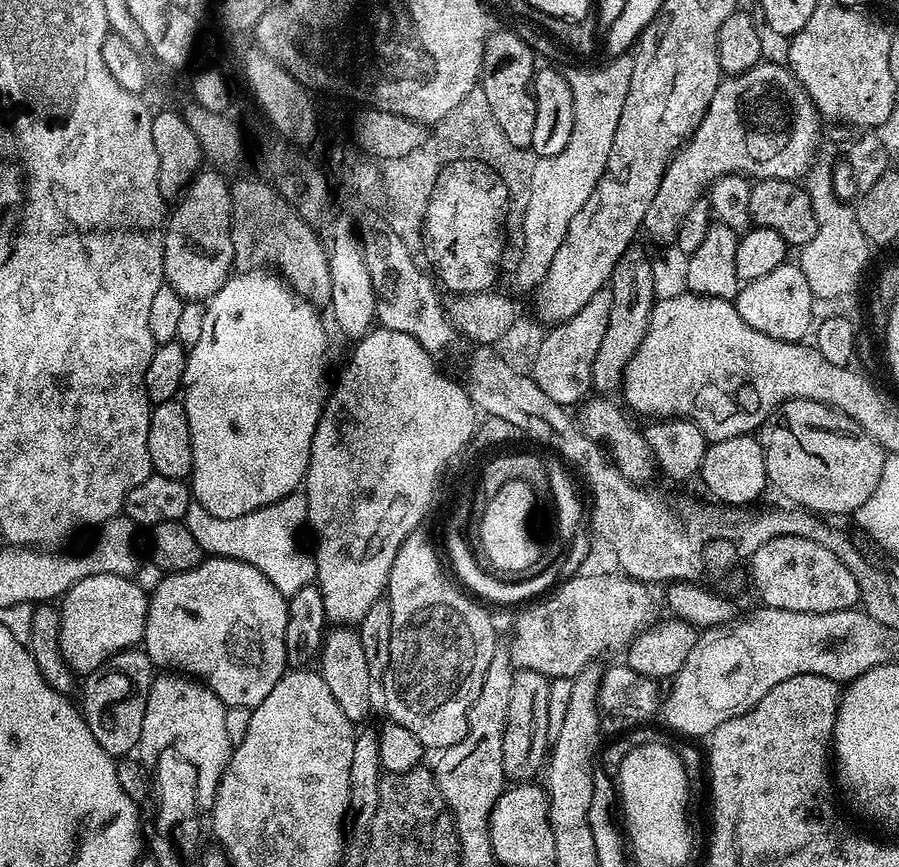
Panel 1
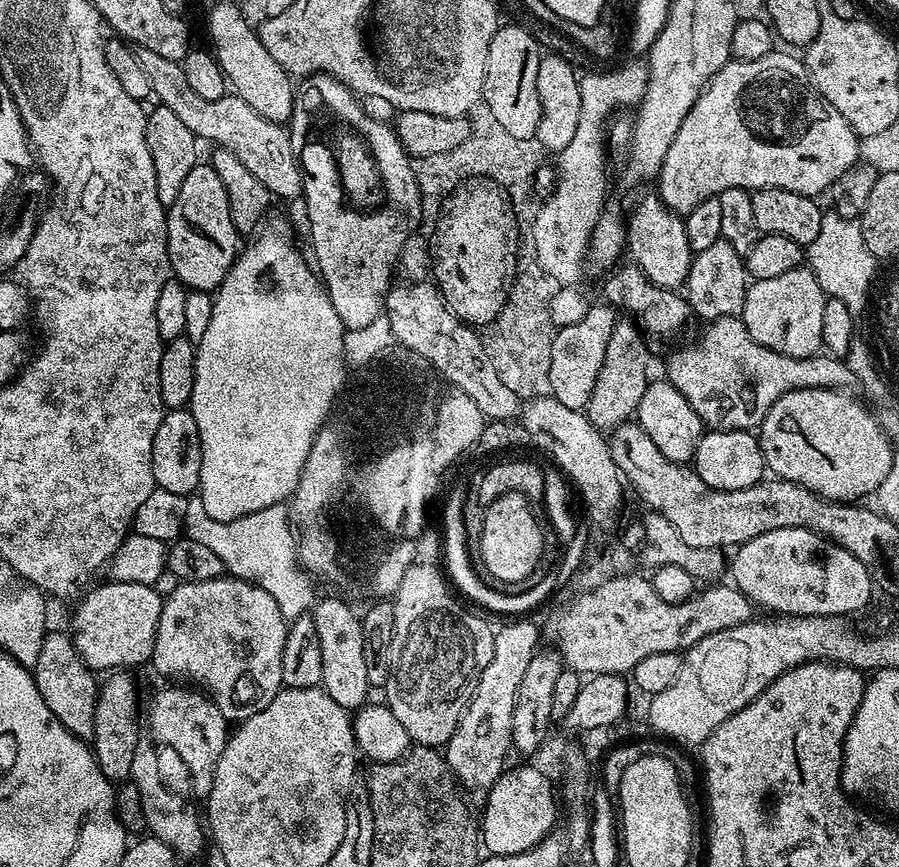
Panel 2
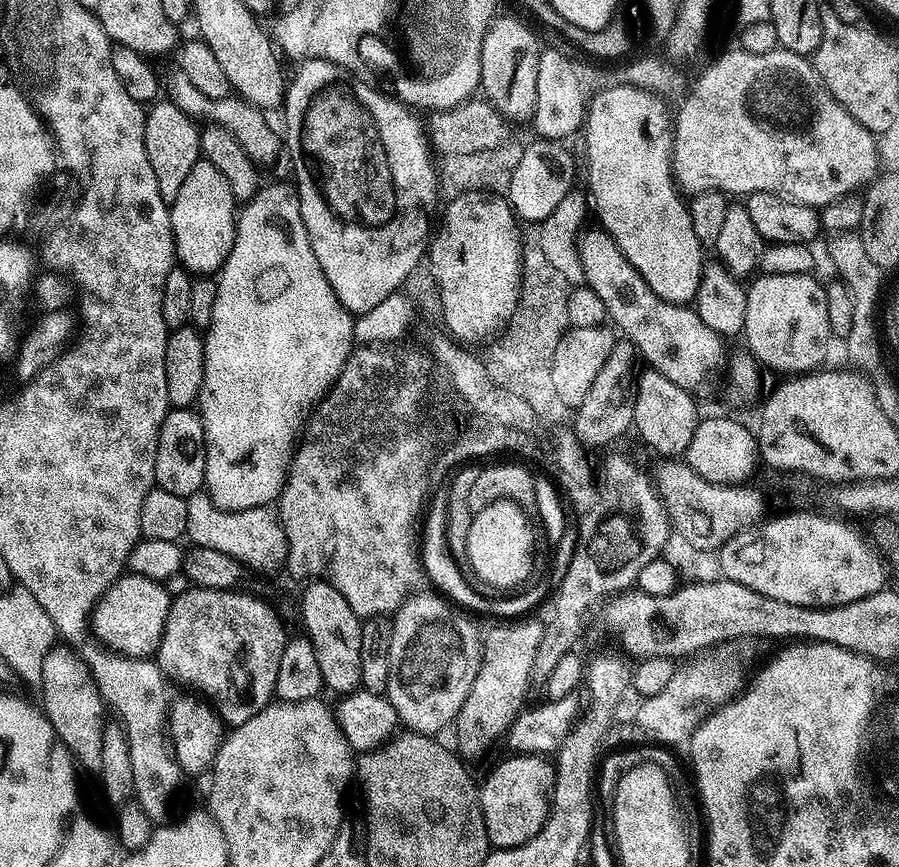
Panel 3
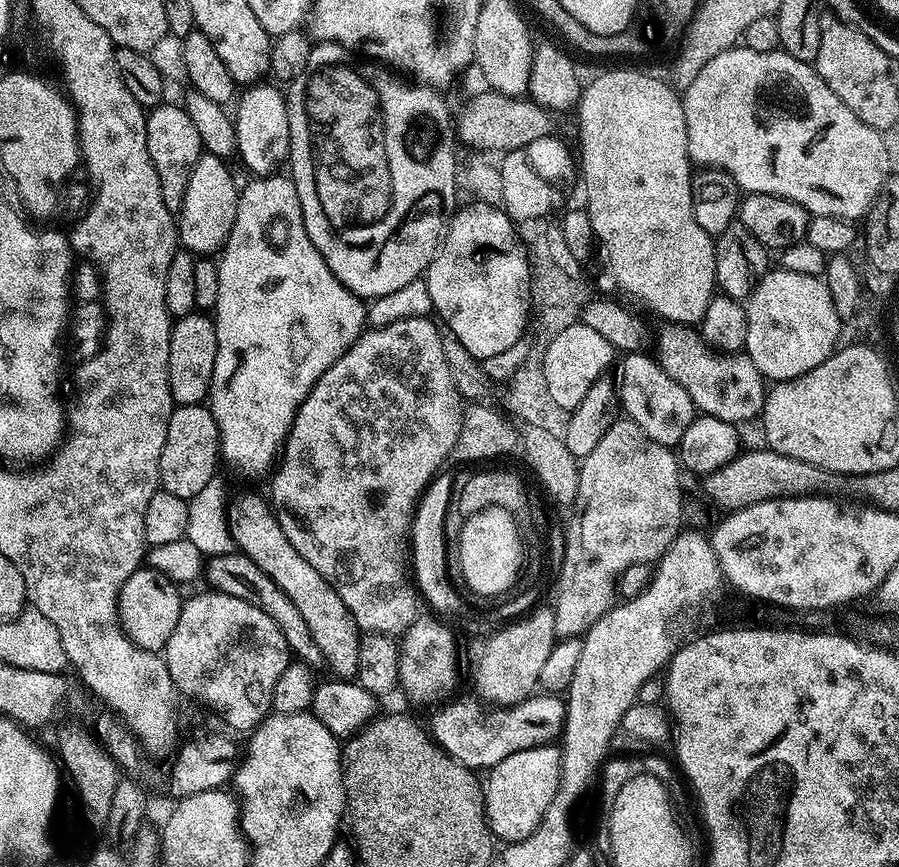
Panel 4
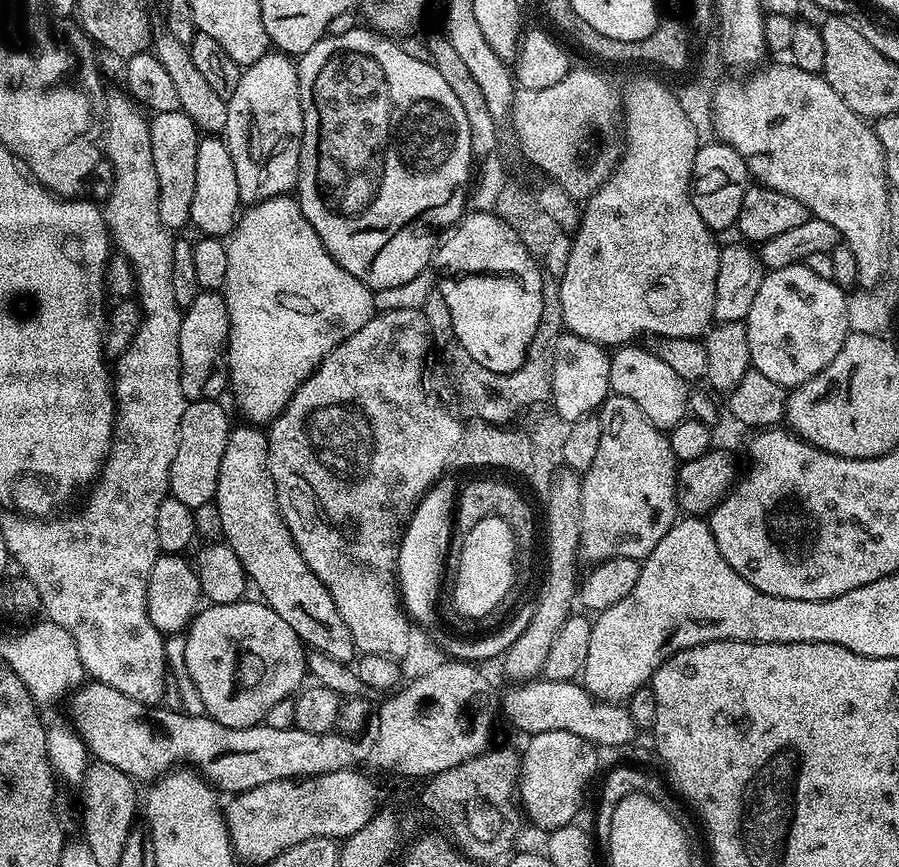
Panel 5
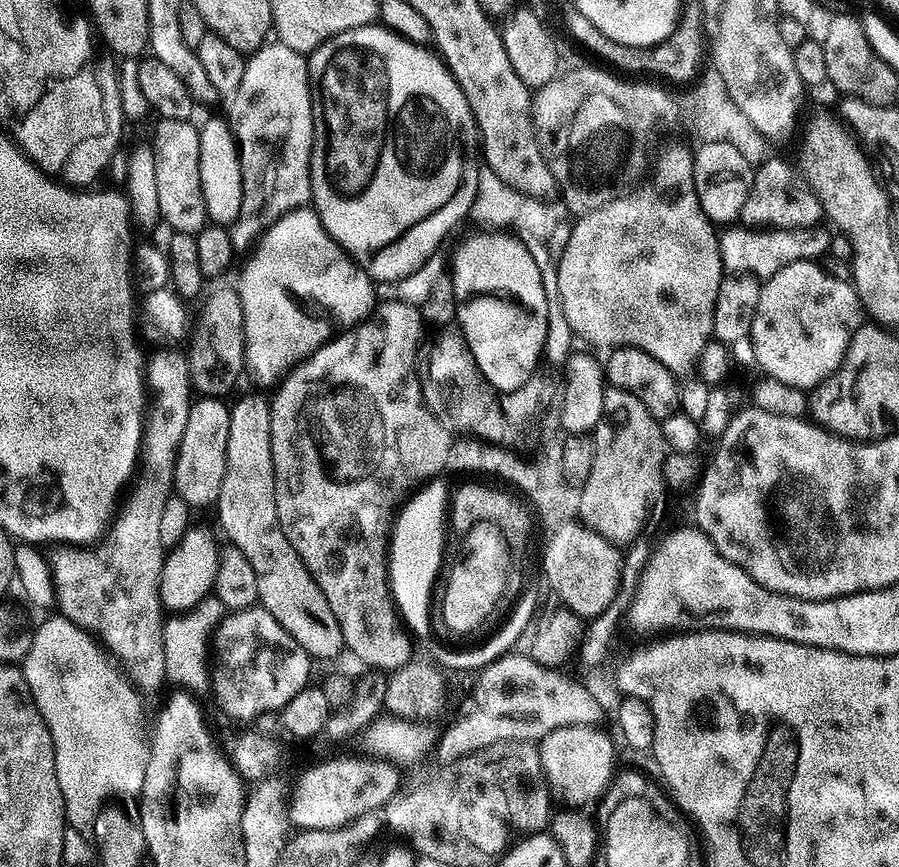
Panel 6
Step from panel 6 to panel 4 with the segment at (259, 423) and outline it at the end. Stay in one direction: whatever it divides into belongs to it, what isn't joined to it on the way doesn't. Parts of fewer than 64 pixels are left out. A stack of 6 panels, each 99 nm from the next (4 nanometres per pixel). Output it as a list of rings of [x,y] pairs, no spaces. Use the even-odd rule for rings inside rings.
[[[244,492],[233,499],[228,507],[228,529],[232,535],[233,545],[239,553],[250,558],[259,569],[264,570],[287,594],[306,622],[311,637],[318,642],[324,655],[324,663],[340,678],[355,677],[358,670],[358,646],[361,630],[354,622],[350,610],[346,610],[346,602],[338,598],[334,586],[290,546],[290,538],[282,530],[275,511],[267,499],[255,496],[252,492]]]

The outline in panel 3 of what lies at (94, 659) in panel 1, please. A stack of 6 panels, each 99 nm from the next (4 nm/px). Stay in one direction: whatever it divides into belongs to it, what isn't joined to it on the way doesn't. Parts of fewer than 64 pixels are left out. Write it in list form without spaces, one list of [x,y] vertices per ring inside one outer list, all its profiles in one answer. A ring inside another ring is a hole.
[[[135,574],[121,575],[104,592],[104,597],[97,602],[93,609],[92,626],[98,632],[97,639],[108,649],[119,652],[121,656],[133,656],[135,660],[155,657],[156,652],[160,649],[162,634],[166,626],[168,611],[172,605],[173,597],[168,596],[168,592],[163,583],[158,580],[151,580],[145,576]]]

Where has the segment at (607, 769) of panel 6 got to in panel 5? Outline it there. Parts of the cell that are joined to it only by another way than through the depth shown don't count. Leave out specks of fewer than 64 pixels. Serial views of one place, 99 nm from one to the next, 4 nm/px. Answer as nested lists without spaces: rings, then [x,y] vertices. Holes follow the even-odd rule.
[[[566,730],[538,732],[529,740],[532,741],[528,749],[523,750],[520,761],[518,800],[524,803],[522,812],[526,820],[551,834],[556,828],[577,819],[576,811],[580,808],[584,787],[596,772],[597,749],[578,734],[570,734]]]

